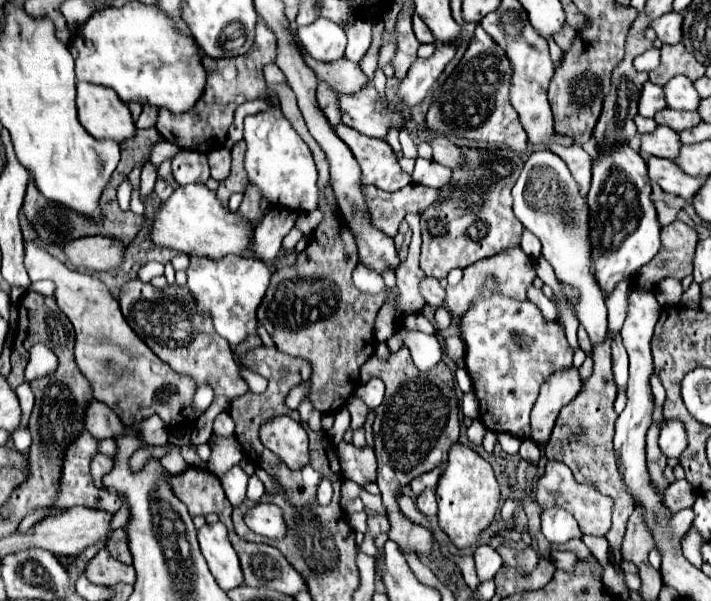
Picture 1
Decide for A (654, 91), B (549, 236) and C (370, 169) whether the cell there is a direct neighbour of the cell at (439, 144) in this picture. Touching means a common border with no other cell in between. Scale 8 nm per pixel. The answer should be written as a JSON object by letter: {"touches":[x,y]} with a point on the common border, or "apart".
{"A":"apart","B":"apart","C":"apart"}

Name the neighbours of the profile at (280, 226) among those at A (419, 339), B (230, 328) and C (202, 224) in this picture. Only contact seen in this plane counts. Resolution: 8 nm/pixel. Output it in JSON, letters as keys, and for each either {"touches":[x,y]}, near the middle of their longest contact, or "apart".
{"A":"apart","B":{"touches":[261,260]},"C":{"touches":[252,238]}}

